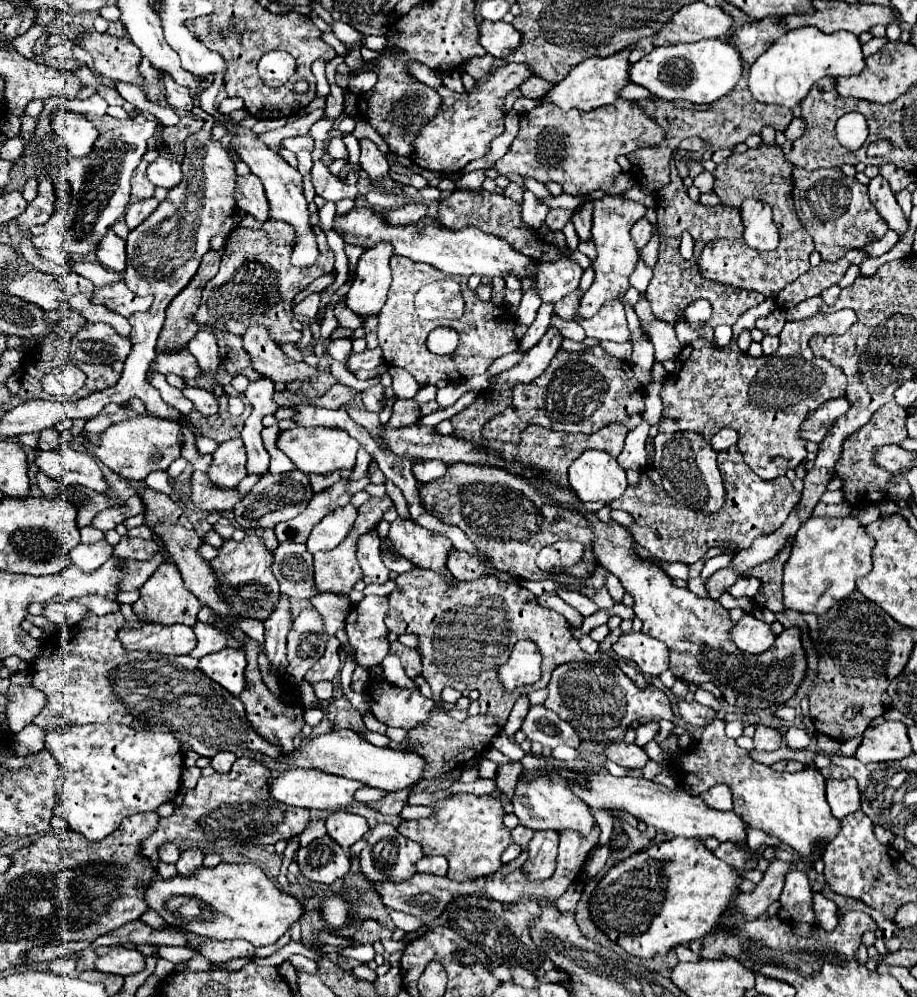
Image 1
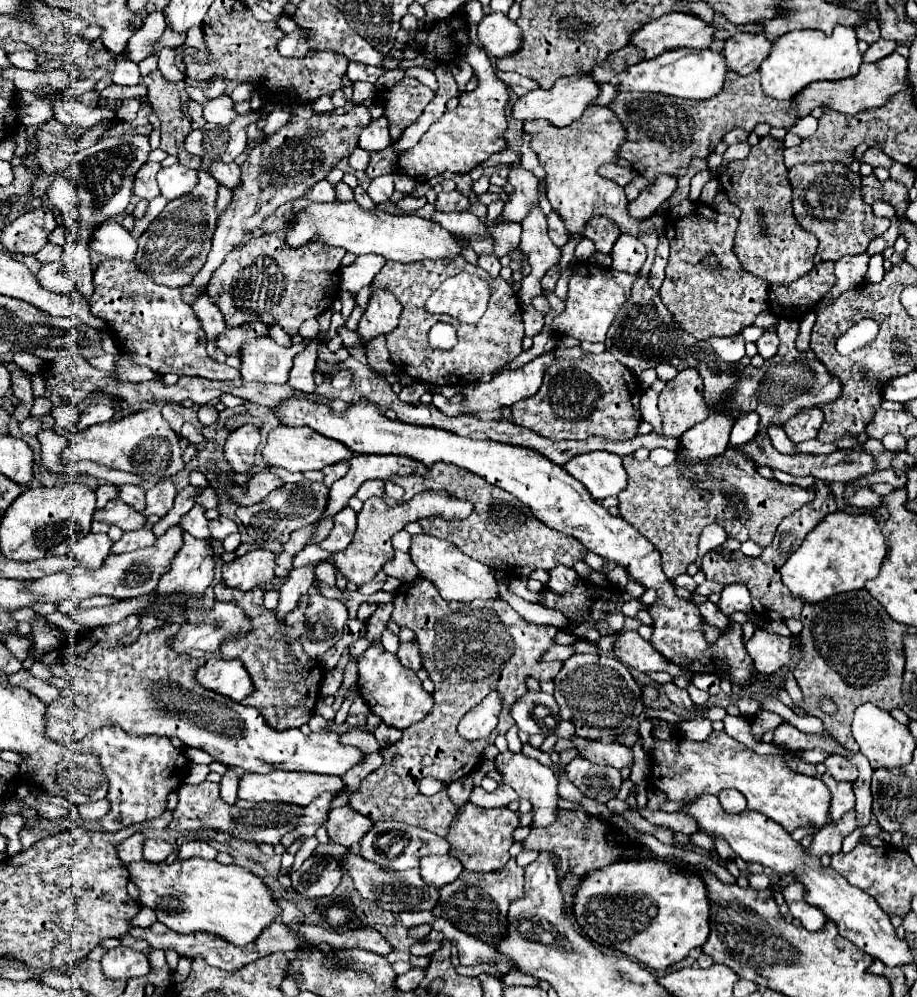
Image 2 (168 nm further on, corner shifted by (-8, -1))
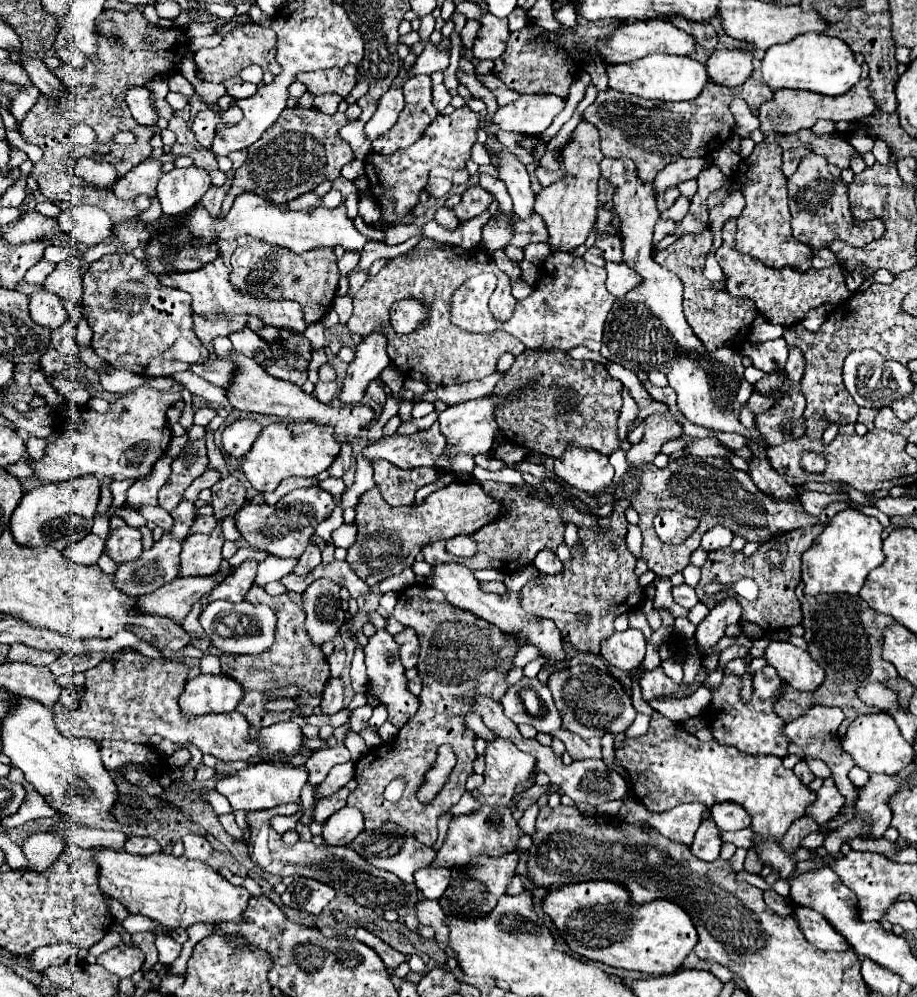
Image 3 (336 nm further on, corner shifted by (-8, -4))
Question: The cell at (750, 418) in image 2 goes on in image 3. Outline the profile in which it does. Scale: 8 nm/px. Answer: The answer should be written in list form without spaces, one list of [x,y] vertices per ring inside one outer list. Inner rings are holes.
[[[753,392],[753,396],[751,396],[749,402],[747,402],[747,408],[749,408],[753,414],[761,414],[763,410],[769,410],[771,406],[773,406],[773,400],[767,398],[767,396],[763,396],[763,394],[759,394],[759,392]]]

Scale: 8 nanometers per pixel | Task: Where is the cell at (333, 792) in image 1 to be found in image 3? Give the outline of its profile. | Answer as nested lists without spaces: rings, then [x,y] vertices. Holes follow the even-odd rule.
[[[259,762],[259,764],[251,764],[243,770],[233,772],[231,776],[225,776],[223,780],[219,780],[217,784],[217,792],[221,792],[231,808],[243,810],[243,812],[255,812],[255,810],[267,810],[267,808],[275,808],[279,804],[297,804],[301,800],[301,790],[303,786],[309,784],[309,772],[301,766],[301,768],[293,768],[289,764],[273,764],[273,762]]]

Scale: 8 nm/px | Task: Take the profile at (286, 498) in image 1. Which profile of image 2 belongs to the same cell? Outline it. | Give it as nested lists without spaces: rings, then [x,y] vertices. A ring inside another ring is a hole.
[[[301,481],[295,485],[283,485],[283,489],[279,489],[277,493],[273,491],[271,495],[267,495],[267,499],[259,501],[257,505],[241,505],[237,509],[237,517],[241,519],[241,523],[245,525],[247,533],[251,535],[251,539],[255,543],[265,543],[269,539],[277,539],[279,543],[287,543],[289,535],[297,529],[303,529],[311,523],[315,523],[325,507],[327,507],[327,499],[329,499],[329,487],[325,483],[313,483],[313,481]]]

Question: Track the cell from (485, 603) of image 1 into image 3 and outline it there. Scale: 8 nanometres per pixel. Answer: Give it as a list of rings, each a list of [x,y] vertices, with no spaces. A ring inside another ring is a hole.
[[[413,584],[399,592],[393,616],[403,626],[413,628],[421,642],[417,662],[419,678],[423,680],[423,690],[419,694],[421,708],[399,730],[397,742],[383,742],[379,748],[371,748],[365,758],[357,760],[357,788],[349,794],[347,806],[363,812],[365,828],[369,830],[379,828],[385,822],[395,822],[407,828],[425,846],[433,846],[437,840],[437,818],[459,802],[465,792],[465,780],[473,774],[473,760],[477,758],[473,742],[477,734],[465,724],[465,716],[473,712],[471,702],[475,702],[475,696],[479,694],[487,694],[501,702],[503,692],[511,686],[507,682],[507,674],[513,668],[513,658],[519,648],[497,626],[487,624],[483,618],[475,618],[475,614],[467,610],[451,606],[443,594],[429,584]],[[441,744],[449,744],[453,748],[457,764],[439,794],[431,802],[419,802],[417,792],[425,784],[425,772],[433,768],[437,748]],[[395,776],[405,776],[407,788],[403,798],[393,804],[385,800],[383,792]]]

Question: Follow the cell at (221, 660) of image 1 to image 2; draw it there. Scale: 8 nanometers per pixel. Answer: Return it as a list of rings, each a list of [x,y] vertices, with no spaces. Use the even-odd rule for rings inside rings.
[[[219,657],[207,659],[203,667],[197,669],[197,683],[209,691],[215,691],[231,701],[241,703],[253,693],[253,683],[239,661],[225,661]]]

